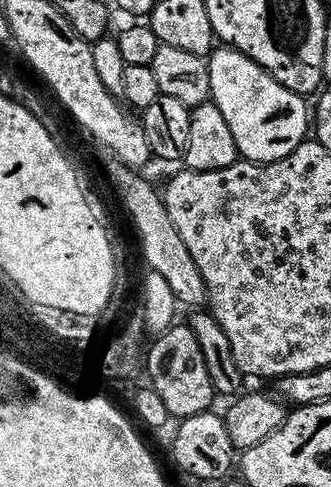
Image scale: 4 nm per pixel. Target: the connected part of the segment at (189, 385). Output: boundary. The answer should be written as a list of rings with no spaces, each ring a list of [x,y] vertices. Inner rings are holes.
[[[179,322],[160,332],[154,337],[151,349],[146,349],[147,376],[150,387],[161,394],[167,407],[168,417],[182,418],[197,414],[200,410],[212,407],[213,389],[209,382],[209,370],[205,366],[205,358],[201,354],[201,346],[197,346],[197,338],[186,323]]]

